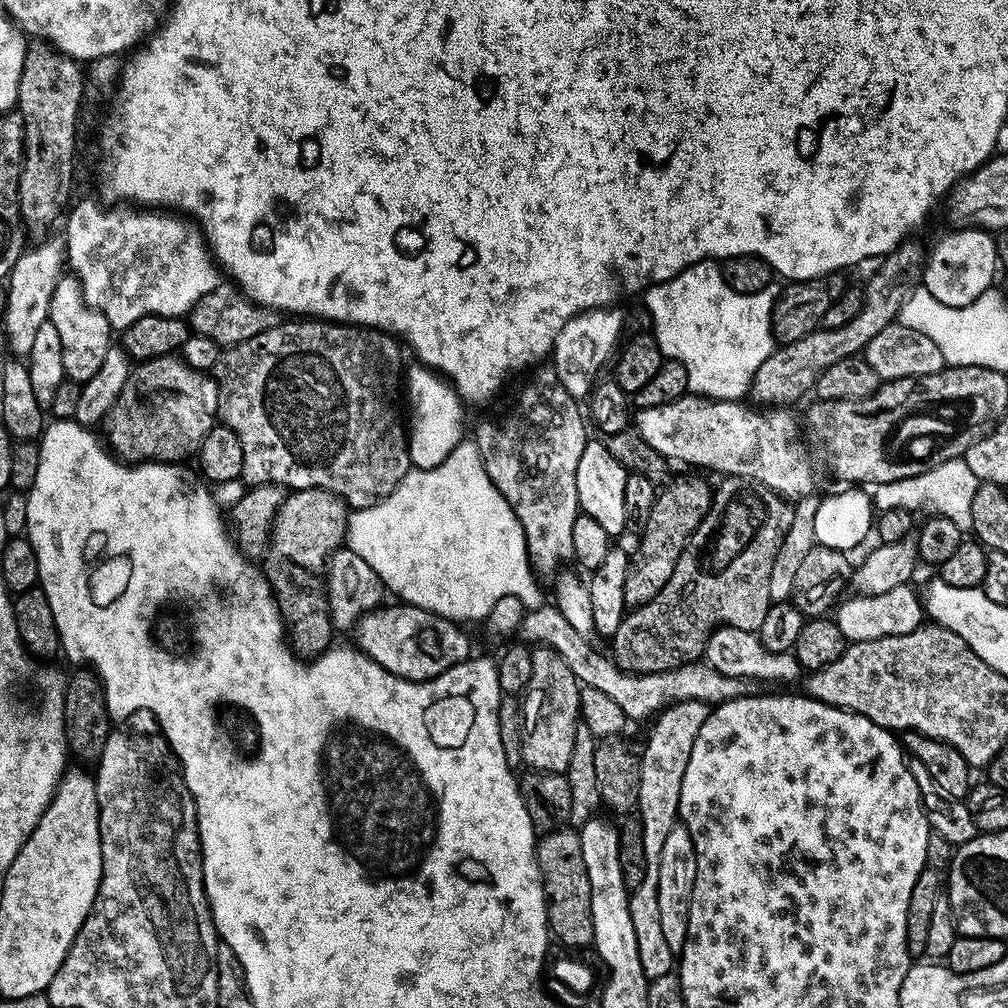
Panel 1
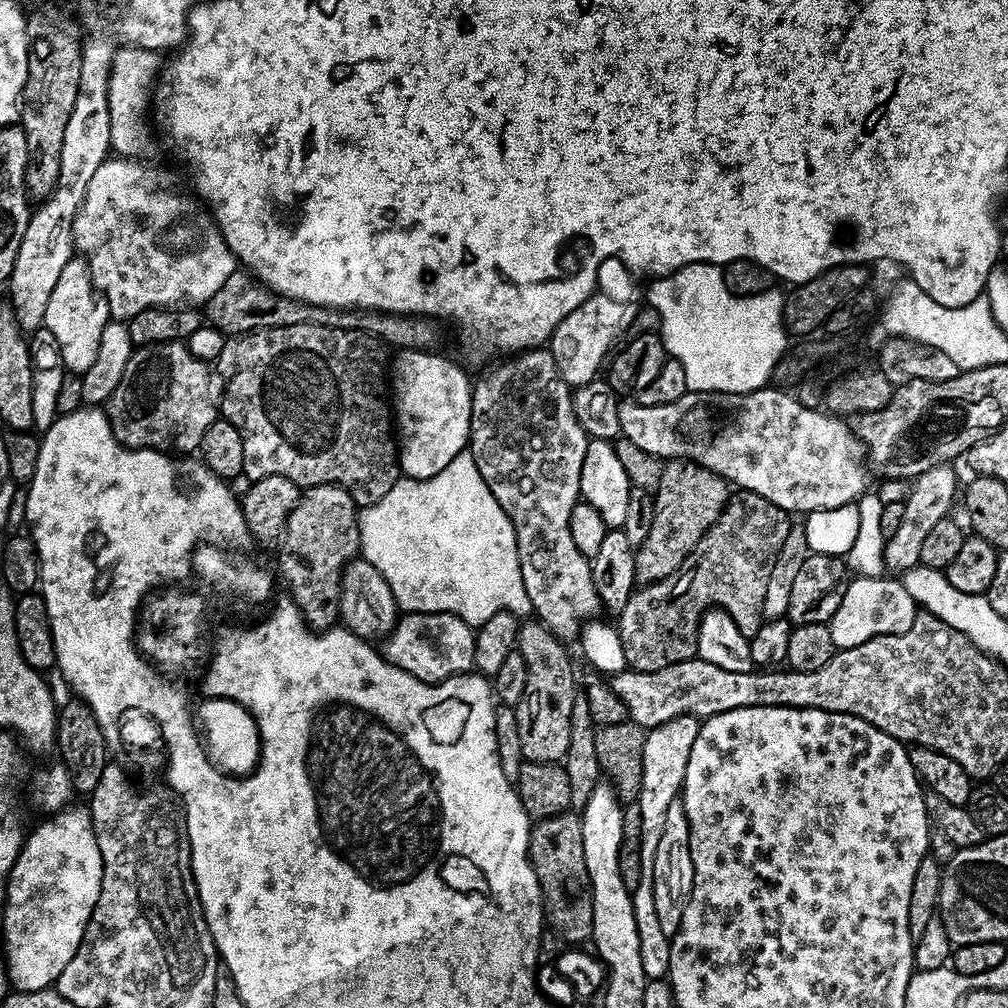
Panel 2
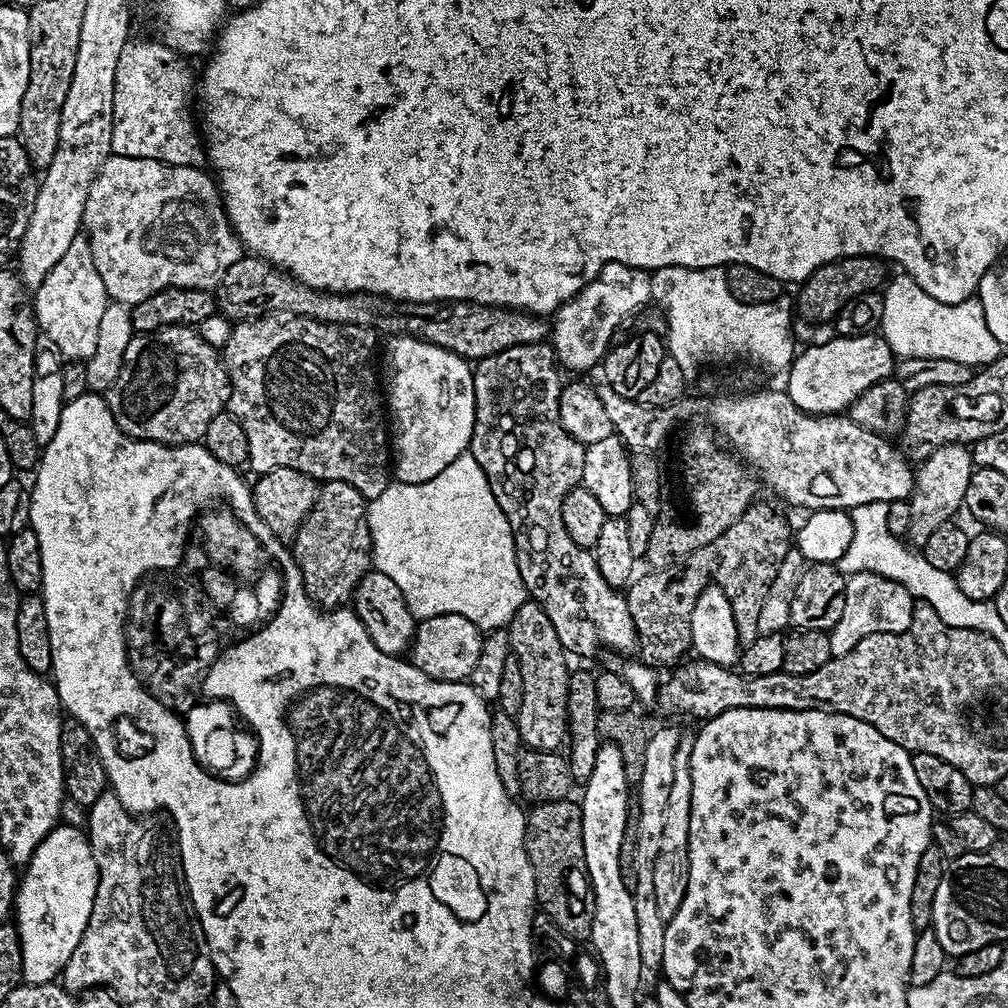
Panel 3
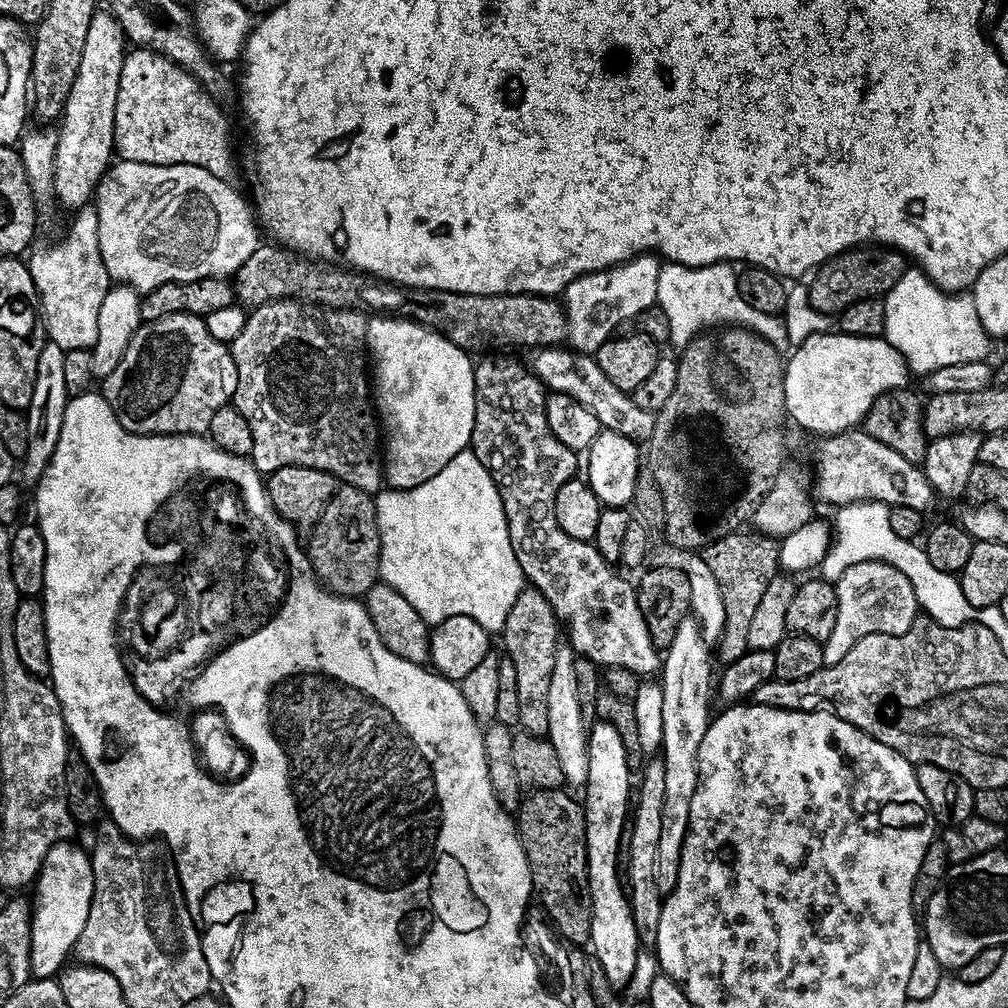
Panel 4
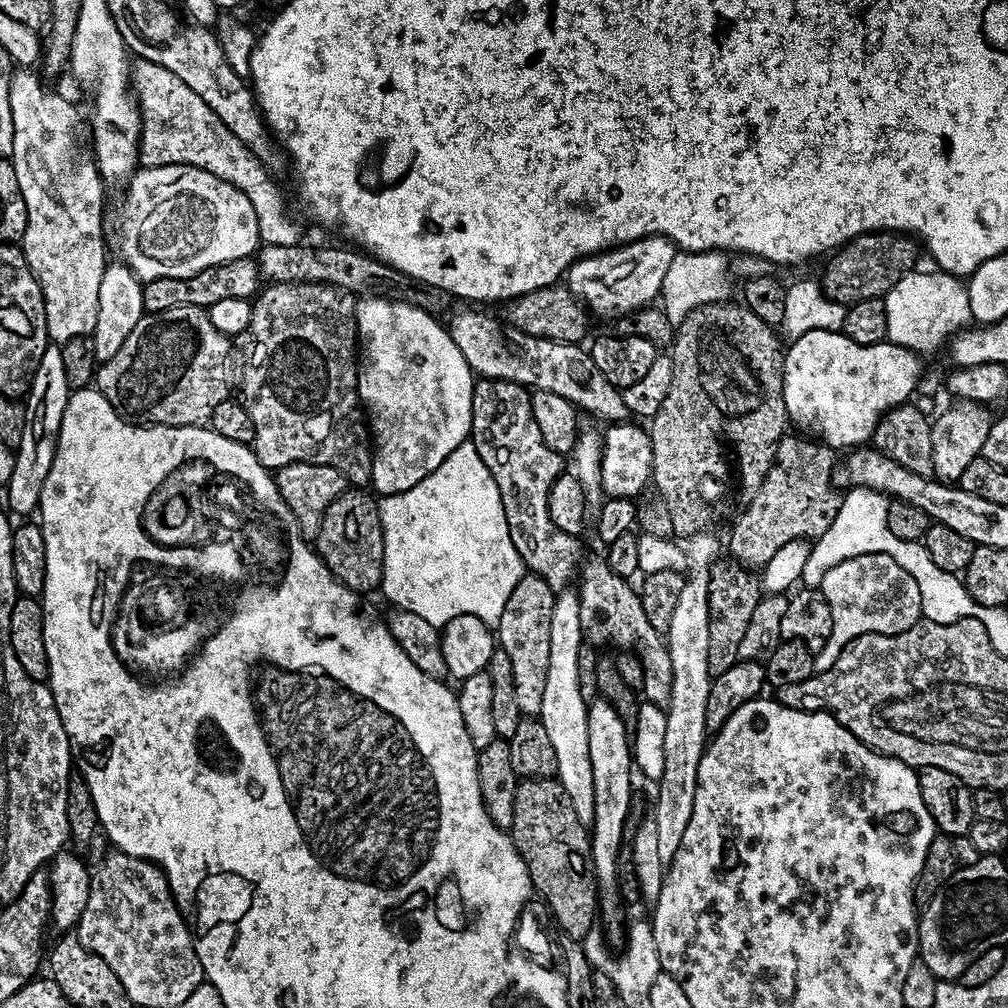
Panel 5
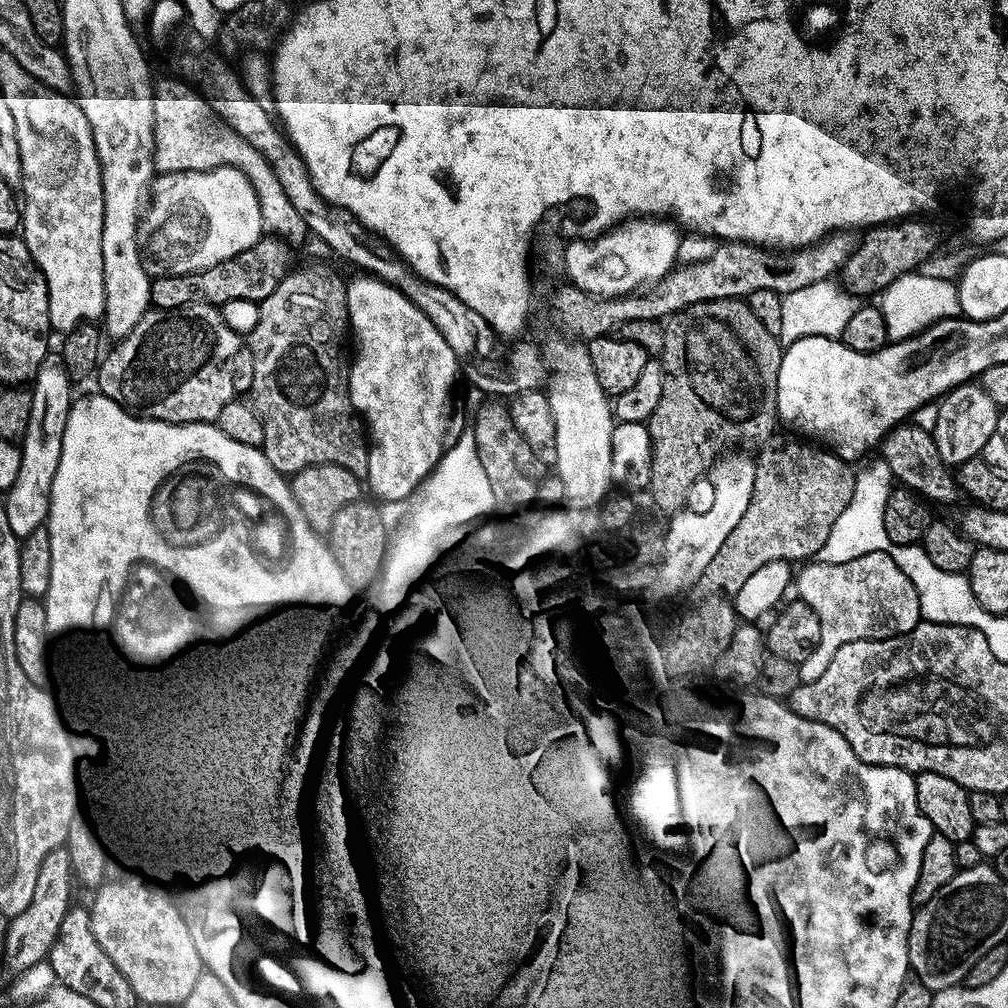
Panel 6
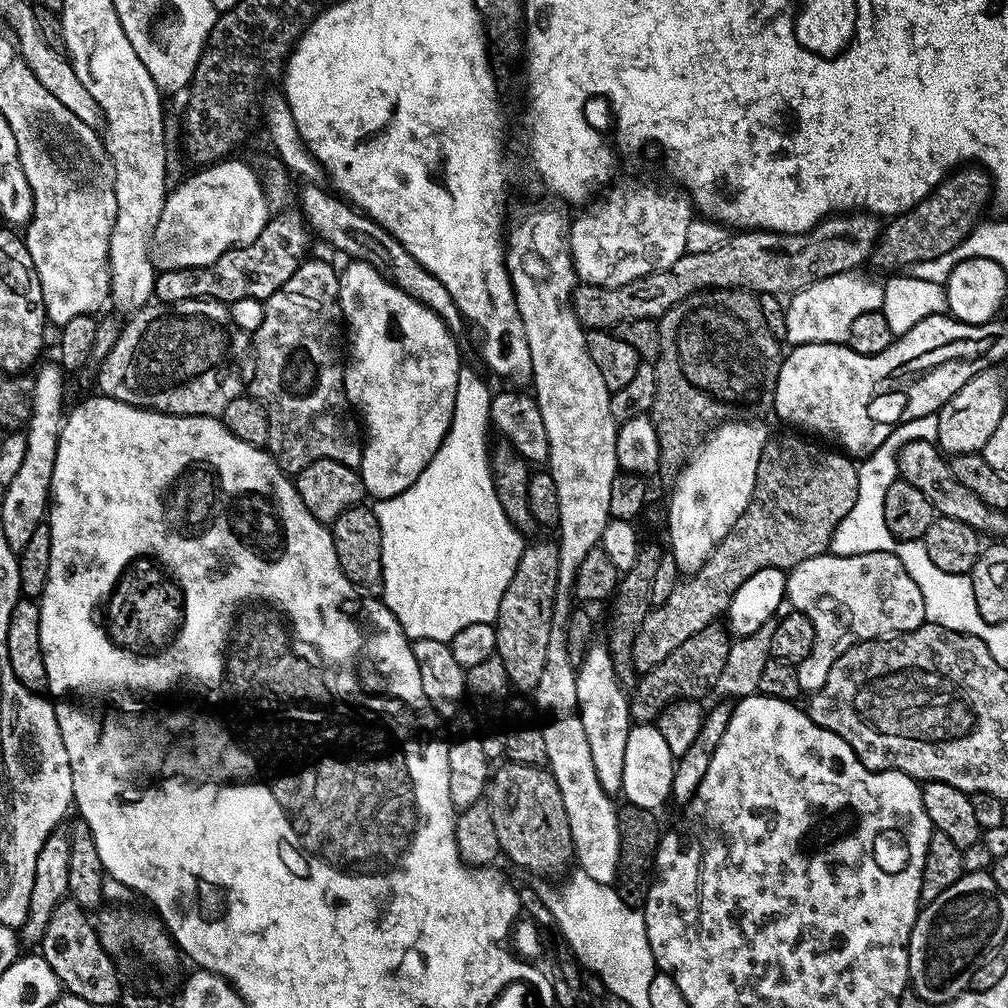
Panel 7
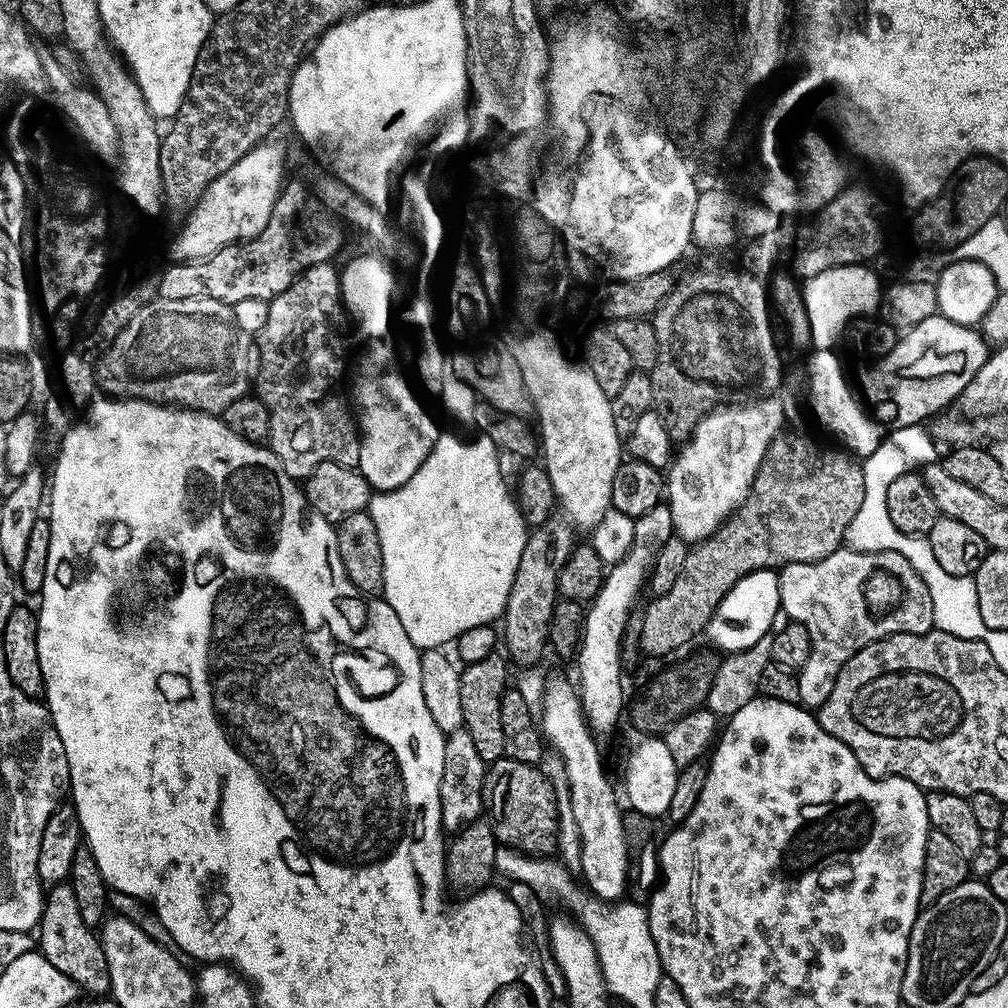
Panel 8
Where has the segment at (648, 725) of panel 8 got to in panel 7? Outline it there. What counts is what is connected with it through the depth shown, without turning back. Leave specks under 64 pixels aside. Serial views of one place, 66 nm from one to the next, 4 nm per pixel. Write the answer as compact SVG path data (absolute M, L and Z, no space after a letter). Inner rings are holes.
M713 621L702 630L690 636L682 647L672 650L665 660L650 671L643 673L638 680L634 697L629 699L631 716L635 723L653 723L669 703L681 699L705 699L715 689L718 678L723 676L728 660L732 638L721 621Z

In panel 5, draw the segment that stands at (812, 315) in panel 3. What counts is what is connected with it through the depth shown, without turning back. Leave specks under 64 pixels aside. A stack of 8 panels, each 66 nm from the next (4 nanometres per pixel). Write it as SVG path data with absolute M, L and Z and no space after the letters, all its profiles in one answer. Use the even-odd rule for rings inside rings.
M865 232L835 249L827 257L828 265L818 276L819 288L832 302L850 305L866 298L883 298L916 264L917 241L907 234Z

